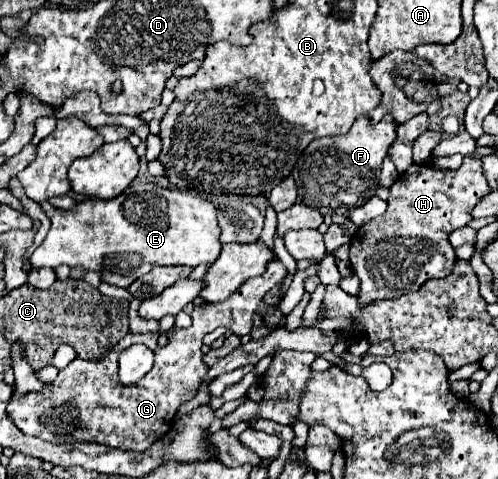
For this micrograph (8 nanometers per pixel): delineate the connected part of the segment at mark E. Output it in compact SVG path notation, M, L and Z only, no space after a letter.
M133 183L125 193L113 199L85 199L77 203L71 211L55 209L49 201L41 203L43 211L51 219L51 229L43 243L31 253L29 265L31 269L41 267L83 267L91 271L99 271L103 281L129 287L135 279L149 273L157 265L187 265L197 267L201 263L217 261L221 253L221 227L217 221L217 207L203 199L195 191L179 191L179 189L163 189L157 183Z

